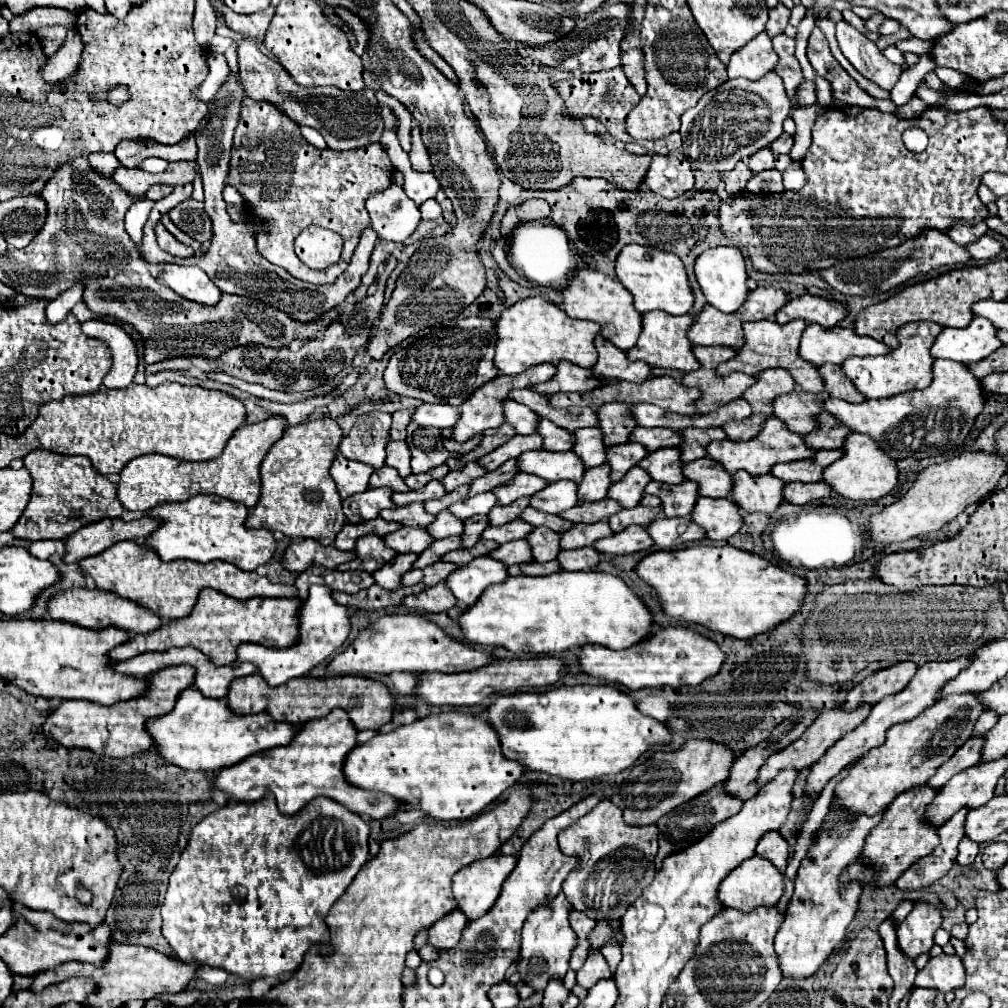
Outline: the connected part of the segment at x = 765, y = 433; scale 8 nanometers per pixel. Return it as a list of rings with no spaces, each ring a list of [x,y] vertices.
[[[768,417],[768,421],[764,421],[764,429],[760,429],[758,437],[752,441],[712,441],[708,447],[708,457],[712,457],[714,461],[718,461],[720,465],[724,465],[724,469],[728,473],[736,473],[740,469],[752,473],[752,475],[766,475],[770,473],[772,465],[776,463],[790,463],[790,461],[798,461],[798,459],[808,459],[812,457],[812,449],[804,445],[802,437],[788,431],[786,425],[782,421],[778,421],[776,417]]]

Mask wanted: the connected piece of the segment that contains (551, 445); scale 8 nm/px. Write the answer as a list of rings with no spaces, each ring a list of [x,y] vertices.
[[[540,419],[536,425],[536,433],[544,441],[544,451],[568,451],[572,447],[572,433],[556,427],[548,419]]]

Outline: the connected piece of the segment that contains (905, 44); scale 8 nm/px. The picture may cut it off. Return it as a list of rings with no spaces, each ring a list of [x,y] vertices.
[[[912,37],[912,39],[906,39],[906,41],[898,41],[896,47],[898,47],[902,53],[910,51],[910,53],[916,53],[916,55],[924,55],[924,53],[928,53],[928,49],[930,49],[930,41],[922,41],[922,39]]]

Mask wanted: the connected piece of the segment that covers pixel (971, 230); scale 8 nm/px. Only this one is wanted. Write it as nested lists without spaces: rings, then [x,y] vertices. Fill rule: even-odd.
[[[956,220],[955,225],[948,230],[947,236],[961,246],[975,241],[978,237],[985,235],[988,231],[988,226],[985,220],[982,220],[975,226],[966,224],[963,220]]]

